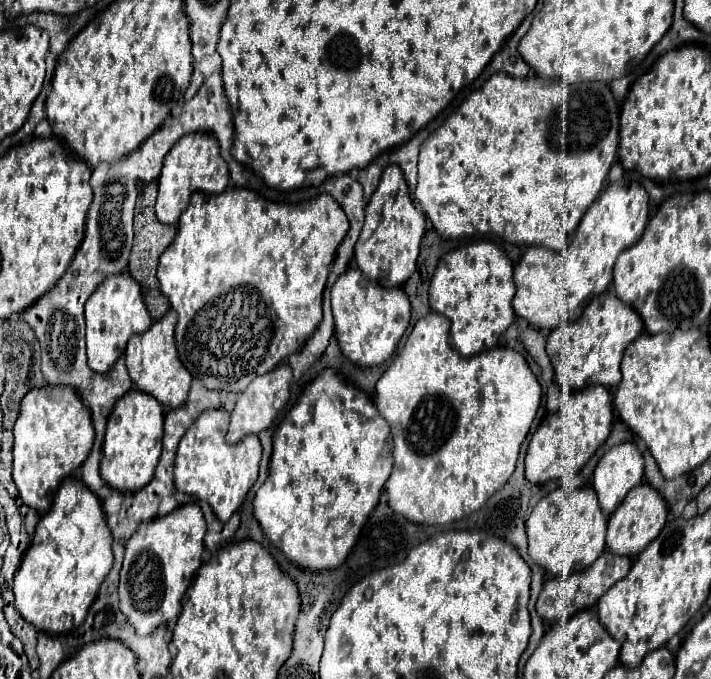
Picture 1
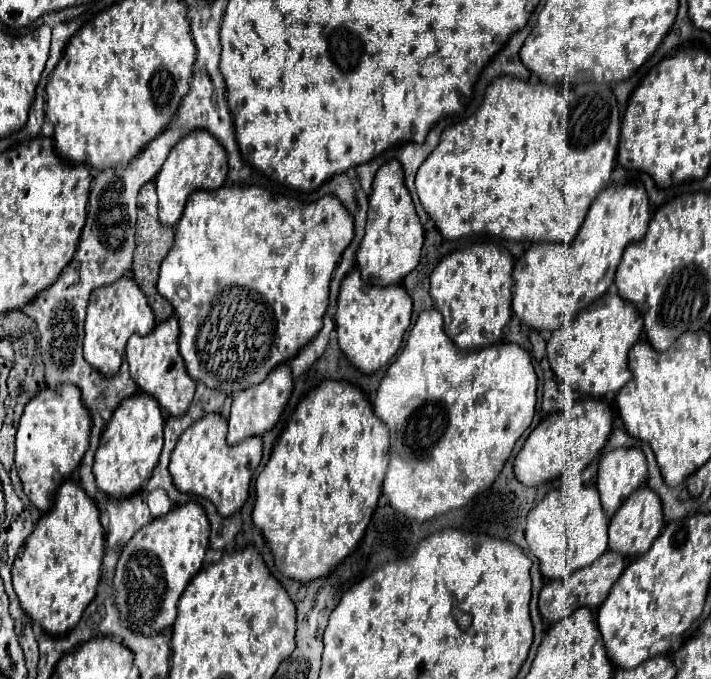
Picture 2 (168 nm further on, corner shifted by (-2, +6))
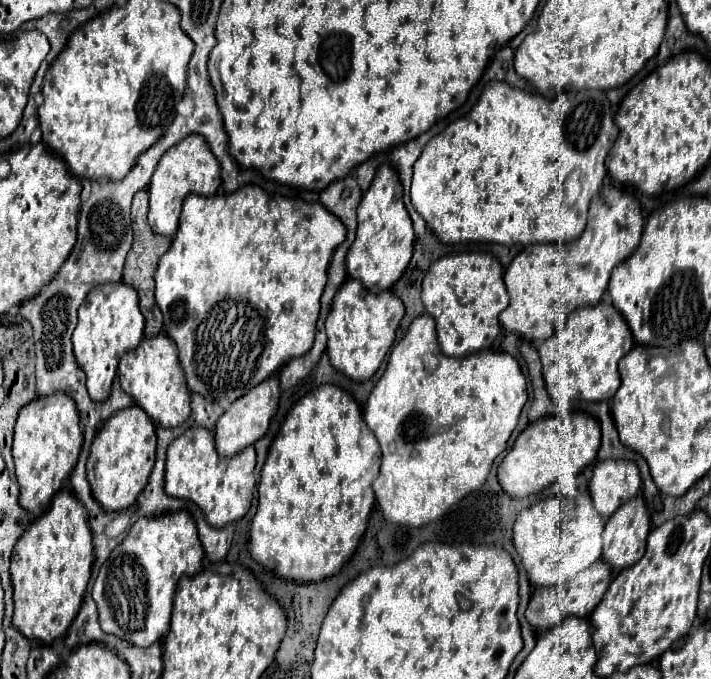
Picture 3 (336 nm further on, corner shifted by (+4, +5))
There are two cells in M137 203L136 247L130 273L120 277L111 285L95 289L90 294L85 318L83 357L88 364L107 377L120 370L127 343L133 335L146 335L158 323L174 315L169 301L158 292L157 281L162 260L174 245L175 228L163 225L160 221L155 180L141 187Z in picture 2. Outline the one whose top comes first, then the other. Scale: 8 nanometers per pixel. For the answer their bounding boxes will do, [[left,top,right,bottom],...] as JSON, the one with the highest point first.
[[130,180,175,324],[83,273,157,377]]

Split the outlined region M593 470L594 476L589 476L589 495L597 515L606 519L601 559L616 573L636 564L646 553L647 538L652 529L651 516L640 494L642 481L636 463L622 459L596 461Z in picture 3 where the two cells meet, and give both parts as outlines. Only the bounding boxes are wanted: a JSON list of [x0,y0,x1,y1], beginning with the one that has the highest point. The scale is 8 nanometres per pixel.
[[589,460,641,520],[602,495,651,573]]

